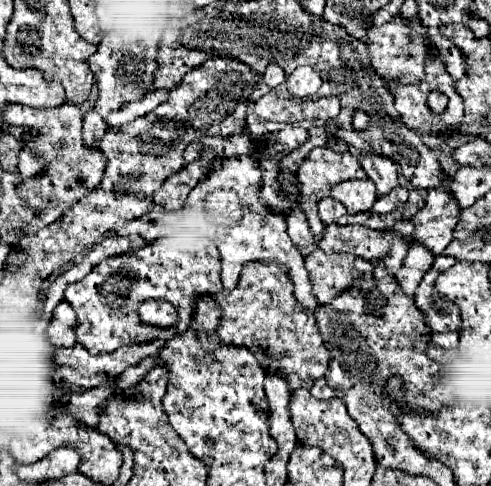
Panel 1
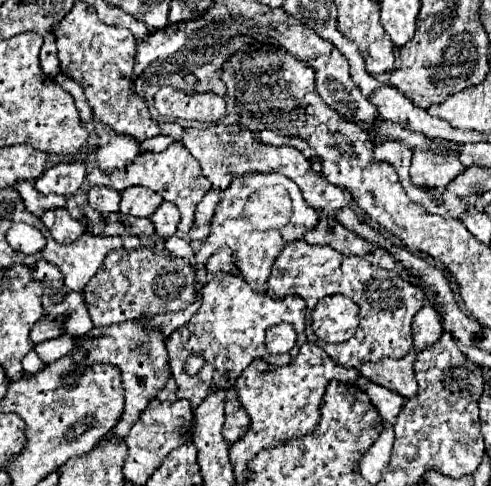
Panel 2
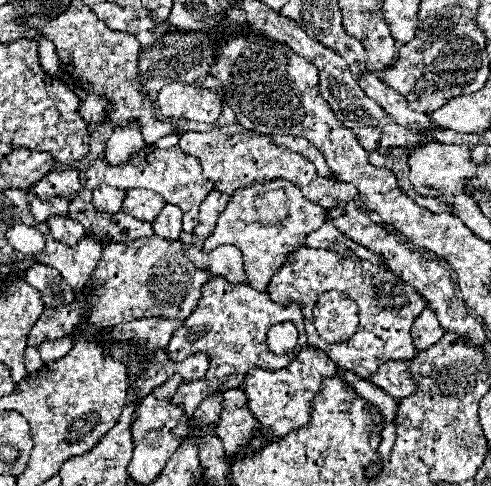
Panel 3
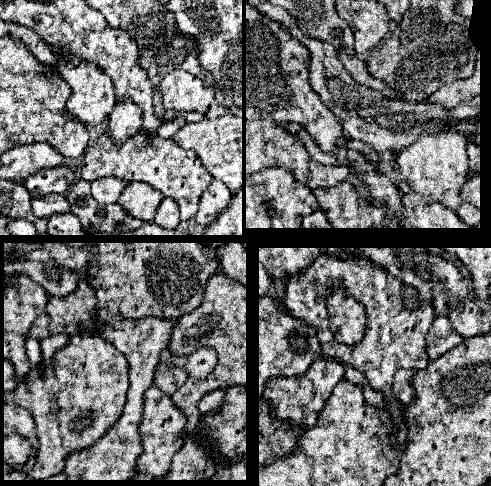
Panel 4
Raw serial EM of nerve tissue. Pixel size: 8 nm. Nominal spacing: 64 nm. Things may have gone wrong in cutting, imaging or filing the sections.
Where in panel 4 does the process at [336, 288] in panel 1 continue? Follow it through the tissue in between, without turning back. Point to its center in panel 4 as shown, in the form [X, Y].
[164, 274]

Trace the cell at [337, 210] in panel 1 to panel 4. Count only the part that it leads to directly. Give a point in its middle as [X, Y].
[168, 217]

